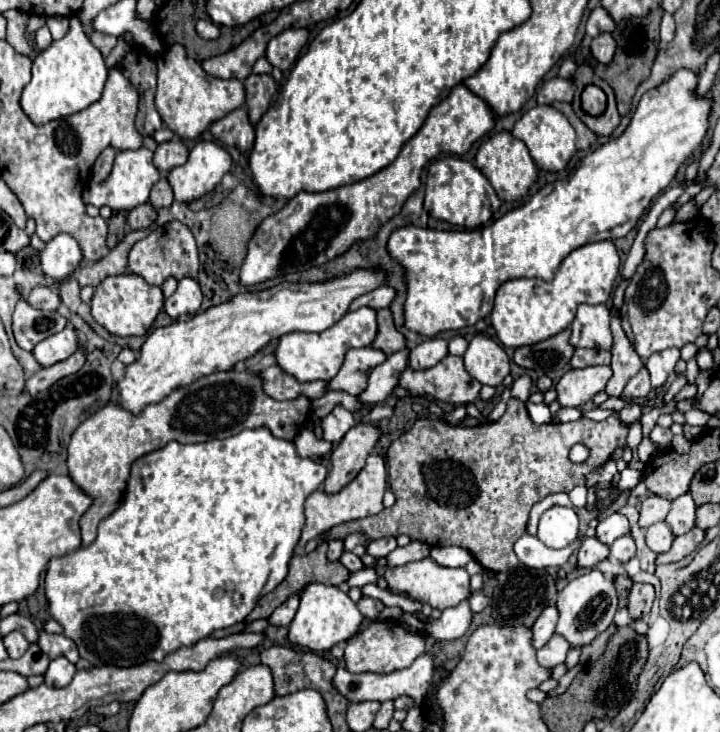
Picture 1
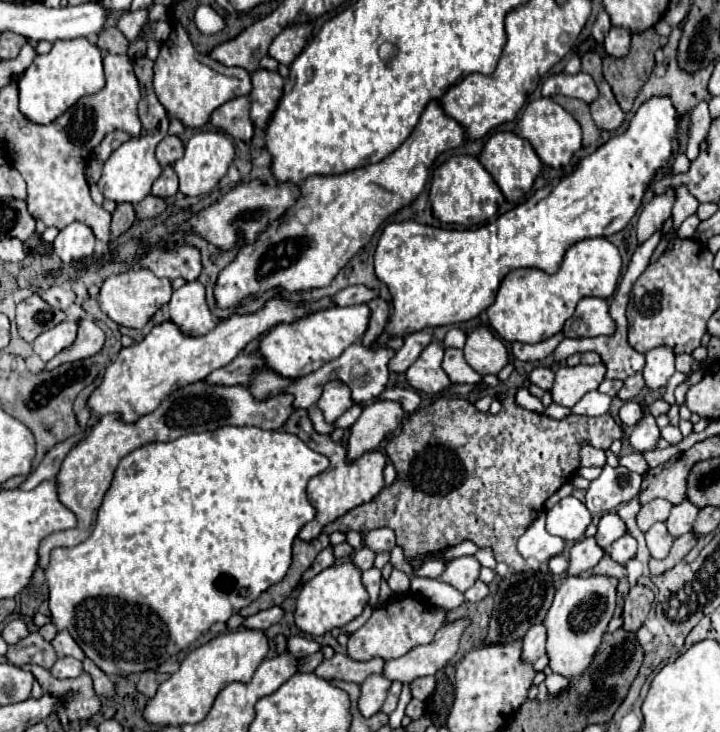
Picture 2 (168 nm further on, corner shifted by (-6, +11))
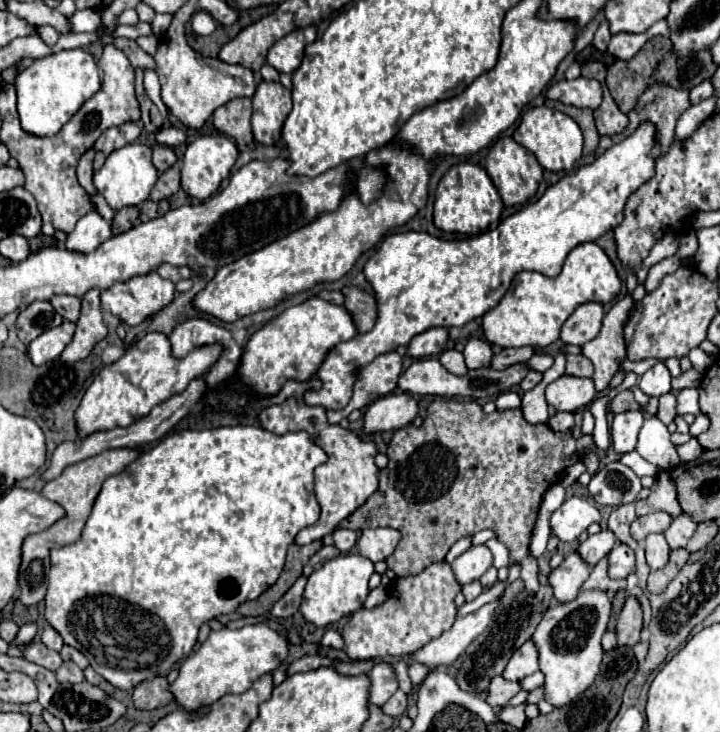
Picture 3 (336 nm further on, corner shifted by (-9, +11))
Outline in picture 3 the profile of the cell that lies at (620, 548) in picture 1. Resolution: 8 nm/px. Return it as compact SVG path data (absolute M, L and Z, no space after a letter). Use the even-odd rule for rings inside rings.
M616 543L608 553L608 577L626 579L634 571L634 553L628 545Z

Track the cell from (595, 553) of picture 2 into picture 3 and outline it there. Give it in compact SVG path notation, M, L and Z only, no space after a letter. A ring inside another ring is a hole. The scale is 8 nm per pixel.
M570 553L568 557L564 557L564 561L548 575L548 583L554 591L556 601L560 603L574 601L588 575L590 567L582 561L582 557L578 557L578 553Z

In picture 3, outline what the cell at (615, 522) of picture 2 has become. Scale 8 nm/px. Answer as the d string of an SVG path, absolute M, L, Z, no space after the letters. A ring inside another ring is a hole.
M604 529L604 531L596 533L596 535L590 535L584 543L580 543L578 549L576 549L576 553L592 567L592 565L596 565L602 557L606 557L606 555L610 553L610 549L612 549L614 543L616 543L614 533L608 531L608 529Z

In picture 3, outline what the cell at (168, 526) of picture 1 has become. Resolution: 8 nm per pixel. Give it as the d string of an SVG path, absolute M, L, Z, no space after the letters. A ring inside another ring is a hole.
M234 425L202 431L178 431L166 435L158 445L144 451L136 461L132 461L122 473L104 481L102 491L98 493L92 513L76 543L50 549L50 575L44 613L46 621L62 635L66 645L86 655L90 667L118 689L134 689L142 681L154 679L158 675L168 675L170 669L196 645L198 629L202 623L218 615L232 613L238 605L256 599L262 591L274 585L284 567L286 549L294 541L296 533L308 525L314 525L320 517L320 505L314 493L314 467L322 461L326 461L326 453L316 443L312 443L306 431L276 435L262 429L260 425Z

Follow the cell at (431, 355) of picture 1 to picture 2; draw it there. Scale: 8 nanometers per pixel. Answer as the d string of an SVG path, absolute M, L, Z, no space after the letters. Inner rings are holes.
M437 341L429 343L423 353L419 355L419 359L407 369L407 381L411 383L413 389L417 391L425 391L425 393L439 393L439 391L447 391L447 387L451 385L445 371L441 369L441 359L443 359L445 347Z

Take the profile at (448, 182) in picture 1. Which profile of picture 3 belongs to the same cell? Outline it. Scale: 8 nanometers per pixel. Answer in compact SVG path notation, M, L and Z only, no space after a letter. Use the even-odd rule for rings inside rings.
M458 163L450 167L450 171L442 177L442 181L436 187L434 225L444 233L478 235L499 225L503 209L502 199L494 189L488 173L478 165Z

